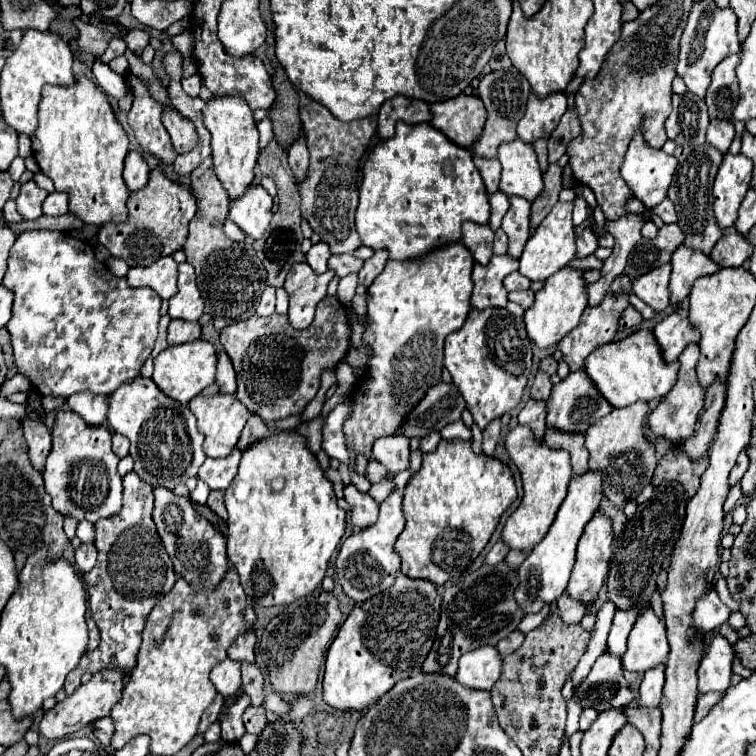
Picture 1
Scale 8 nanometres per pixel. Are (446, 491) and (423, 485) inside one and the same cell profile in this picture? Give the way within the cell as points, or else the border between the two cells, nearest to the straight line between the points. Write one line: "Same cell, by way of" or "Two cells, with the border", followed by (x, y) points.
Same cell, by way of (440, 491), (433, 482)

